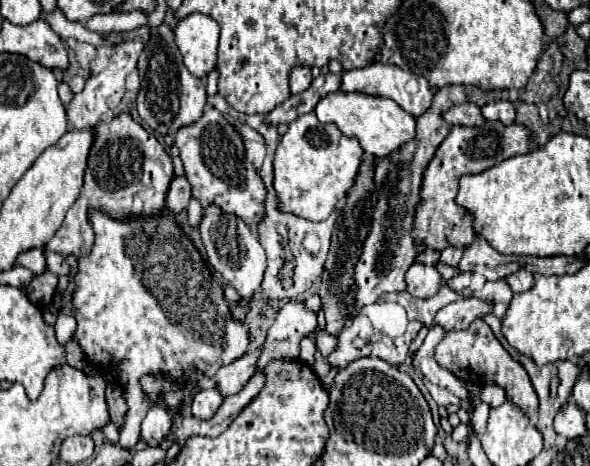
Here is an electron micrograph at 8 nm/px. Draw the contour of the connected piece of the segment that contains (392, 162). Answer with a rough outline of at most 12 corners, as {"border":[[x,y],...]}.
{"border":[[428,109],[378,159],[378,205],[356,263],[356,311],[406,289],[422,173],[452,125]]}

